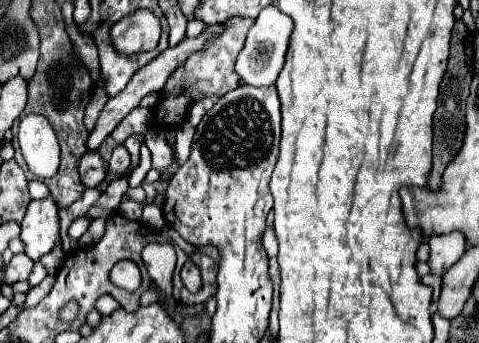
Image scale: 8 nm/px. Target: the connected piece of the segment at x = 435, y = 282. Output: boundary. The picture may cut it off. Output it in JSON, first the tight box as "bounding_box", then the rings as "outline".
{"bounding_box":[420,275,442,307],"outline":[[[426,275],[423,276],[420,280],[423,284],[432,287],[432,307],[437,307],[438,299],[441,292],[442,279],[440,277],[434,277],[434,275]]]}

